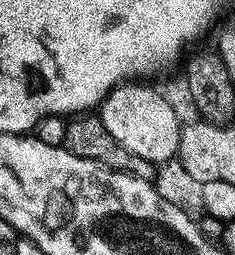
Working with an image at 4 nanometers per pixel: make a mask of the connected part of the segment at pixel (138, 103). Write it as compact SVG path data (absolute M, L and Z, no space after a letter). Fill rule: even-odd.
M126 83L113 89L109 93L99 110L99 116L103 127L107 127L107 135L123 147L123 151L131 151L139 159L147 159L154 167L165 165L169 160L175 160L181 152L181 135L183 132L183 120L177 114L177 109L157 89L152 89L149 83Z

